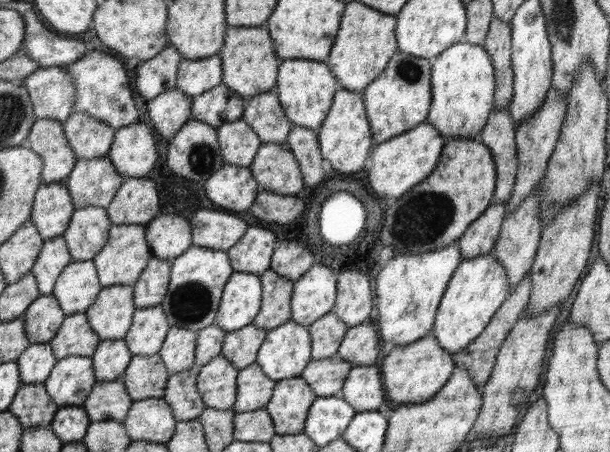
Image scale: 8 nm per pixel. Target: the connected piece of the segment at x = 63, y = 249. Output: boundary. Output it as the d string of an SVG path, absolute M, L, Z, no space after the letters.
M62 236L44 240L30 272L35 276L40 295L52 295L61 271L72 262L66 241Z

